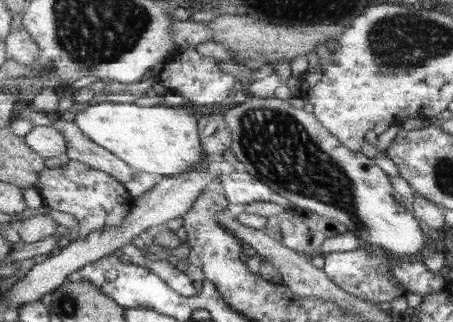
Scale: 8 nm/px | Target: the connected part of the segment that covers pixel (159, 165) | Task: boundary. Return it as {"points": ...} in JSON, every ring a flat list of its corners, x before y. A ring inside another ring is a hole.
{"points":[[133,101,93,103,93,105,89,103,84,110,79,111,72,118,85,136,131,164,137,172,155,173,167,178,191,171,204,158,204,147,200,140,200,117,191,109,177,109,175,106,165,105,139,107]]}

